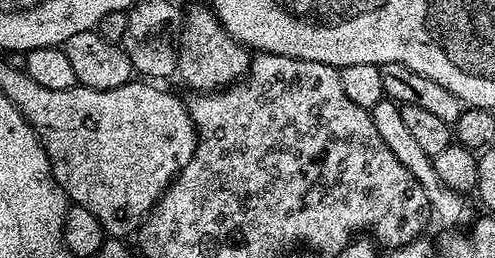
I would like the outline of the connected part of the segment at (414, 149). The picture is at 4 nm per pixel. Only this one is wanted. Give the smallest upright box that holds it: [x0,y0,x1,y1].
[369,101,476,229]

